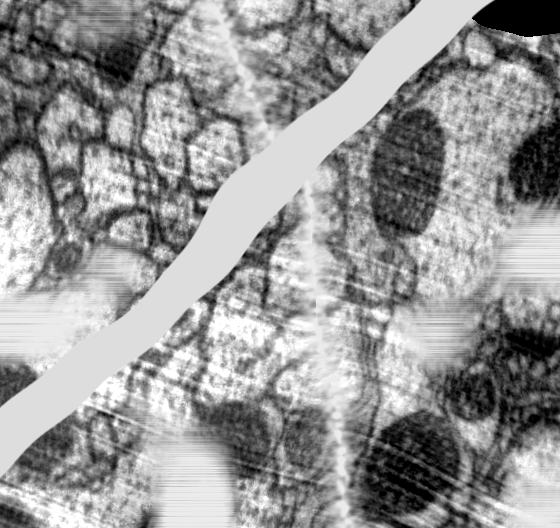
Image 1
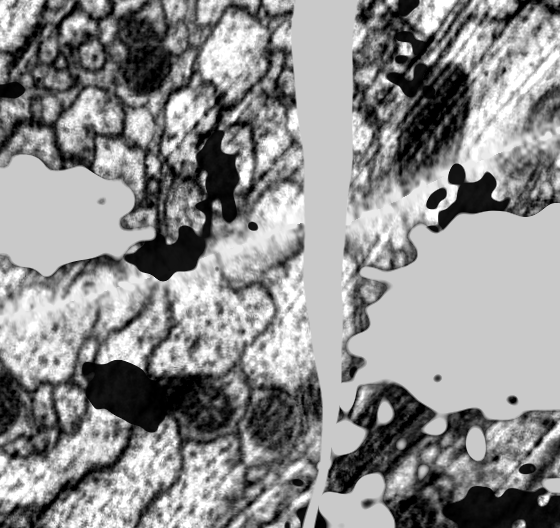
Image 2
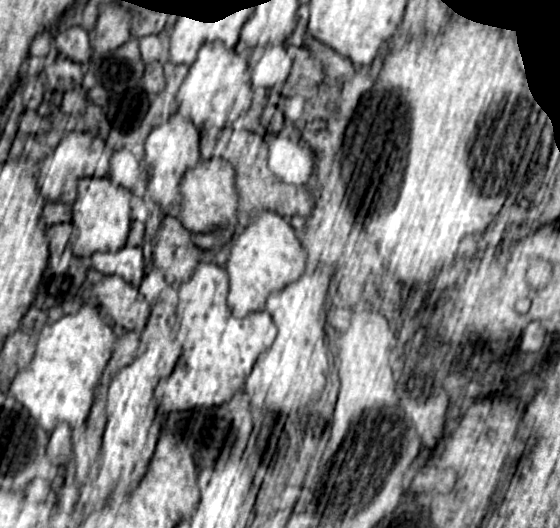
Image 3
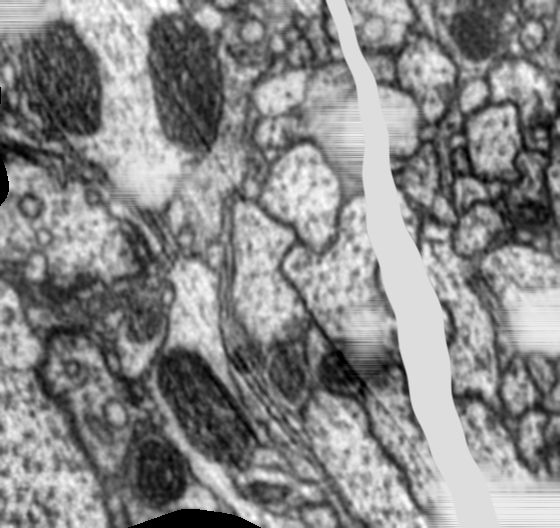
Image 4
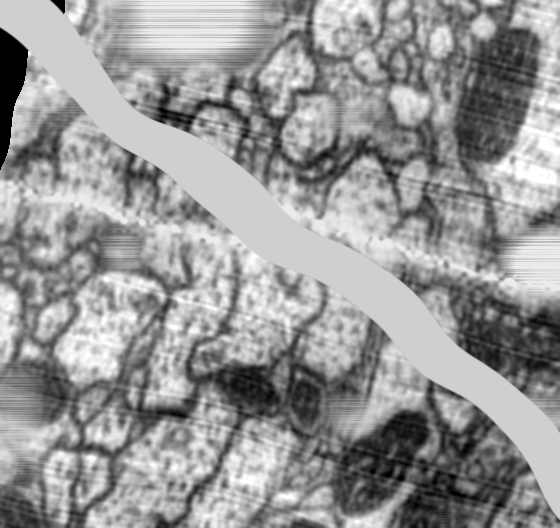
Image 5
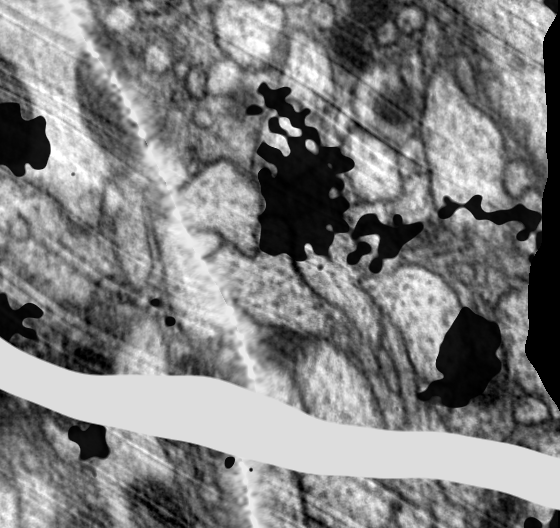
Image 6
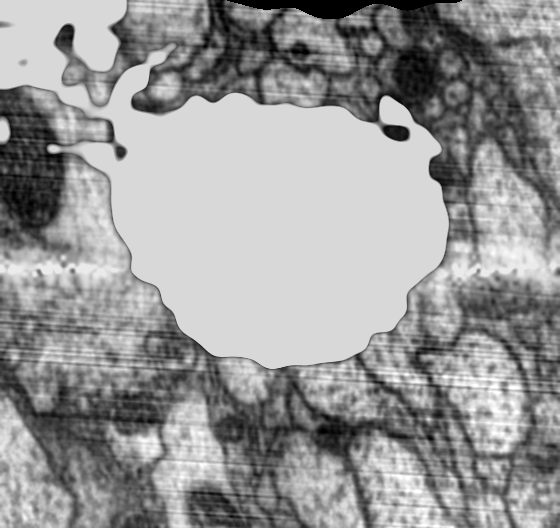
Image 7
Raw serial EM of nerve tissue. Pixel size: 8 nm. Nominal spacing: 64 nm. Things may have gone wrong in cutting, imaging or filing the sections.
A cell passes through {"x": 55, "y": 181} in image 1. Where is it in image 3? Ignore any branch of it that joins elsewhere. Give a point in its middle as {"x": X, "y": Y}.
{"x": 55, "y": 214}

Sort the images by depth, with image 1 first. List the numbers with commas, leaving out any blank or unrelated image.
1, 2, 3, 4, 5, 6, 7

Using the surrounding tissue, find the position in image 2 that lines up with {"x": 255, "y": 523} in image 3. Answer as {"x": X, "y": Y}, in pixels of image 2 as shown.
{"x": 245, "y": 494}

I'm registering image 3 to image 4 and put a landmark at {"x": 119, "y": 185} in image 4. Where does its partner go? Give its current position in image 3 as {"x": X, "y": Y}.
{"x": 447, "y": 252}

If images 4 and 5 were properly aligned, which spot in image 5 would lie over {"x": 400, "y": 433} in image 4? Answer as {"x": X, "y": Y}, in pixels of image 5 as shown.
{"x": 202, "y": 452}

